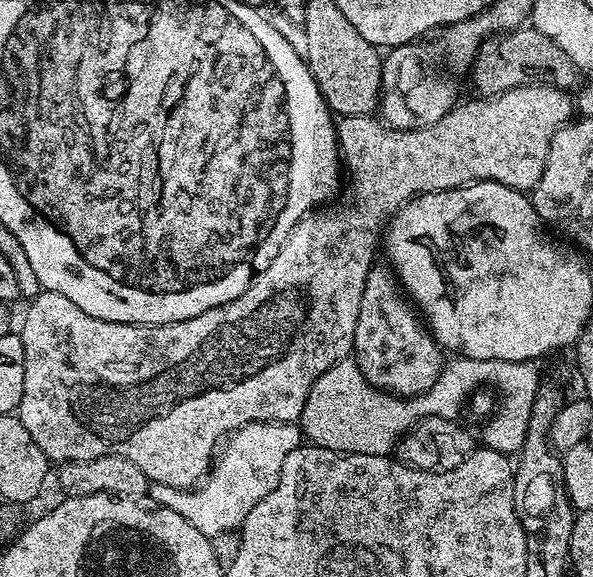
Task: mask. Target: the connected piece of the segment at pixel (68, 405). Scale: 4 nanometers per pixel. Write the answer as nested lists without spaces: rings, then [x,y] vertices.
[[[517,86],[499,94],[489,96],[473,96],[465,102],[459,101],[436,124],[428,124],[428,128],[415,130],[397,130],[387,126],[385,122],[368,114],[347,114],[336,122],[336,137],[340,151],[340,162],[350,173],[350,195],[343,206],[335,210],[318,208],[301,218],[292,228],[292,232],[284,240],[280,252],[253,280],[250,286],[236,300],[228,300],[228,304],[220,304],[216,308],[208,308],[208,312],[200,312],[200,316],[192,316],[188,320],[180,320],[172,324],[159,326],[137,326],[127,322],[109,322],[96,316],[88,316],[84,308],[76,308],[68,296],[60,296],[60,292],[42,290],[29,299],[26,315],[20,318],[22,330],[20,337],[24,344],[24,392],[20,396],[20,404],[16,411],[20,424],[28,428],[28,436],[36,440],[40,452],[51,463],[79,462],[80,460],[96,460],[97,458],[127,458],[144,472],[151,483],[168,484],[177,490],[189,490],[197,487],[209,475],[211,465],[216,457],[220,443],[227,436],[242,426],[253,422],[293,422],[297,423],[304,412],[304,404],[308,400],[308,392],[312,392],[312,384],[328,368],[332,368],[341,358],[351,357],[356,336],[356,320],[360,320],[360,300],[364,296],[364,284],[368,280],[368,272],[375,265],[374,241],[379,241],[384,227],[398,210],[412,198],[420,194],[431,194],[437,190],[455,190],[457,186],[471,186],[473,182],[495,182],[508,188],[516,188],[523,192],[533,191],[534,186],[544,176],[544,164],[548,160],[548,148],[552,144],[552,136],[560,132],[560,128],[571,121],[576,114],[576,102],[567,91],[555,86]]]

